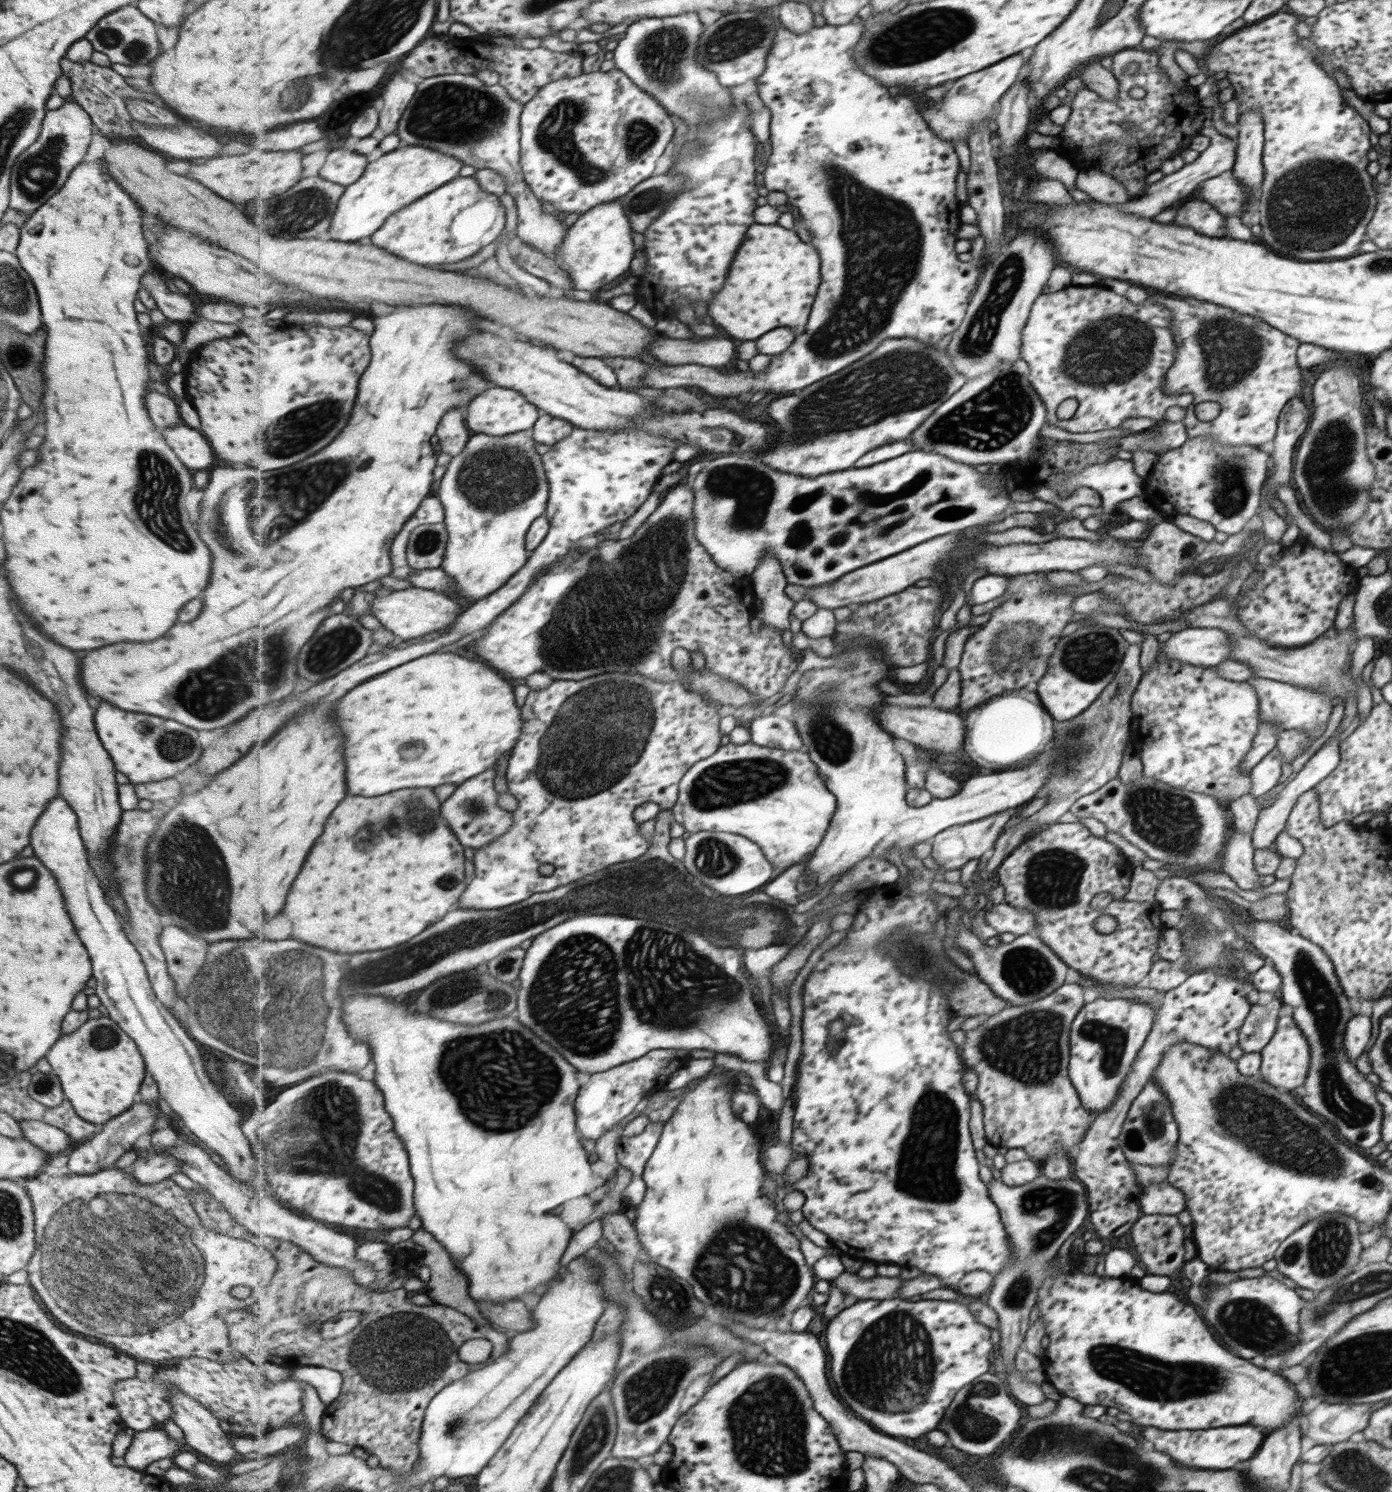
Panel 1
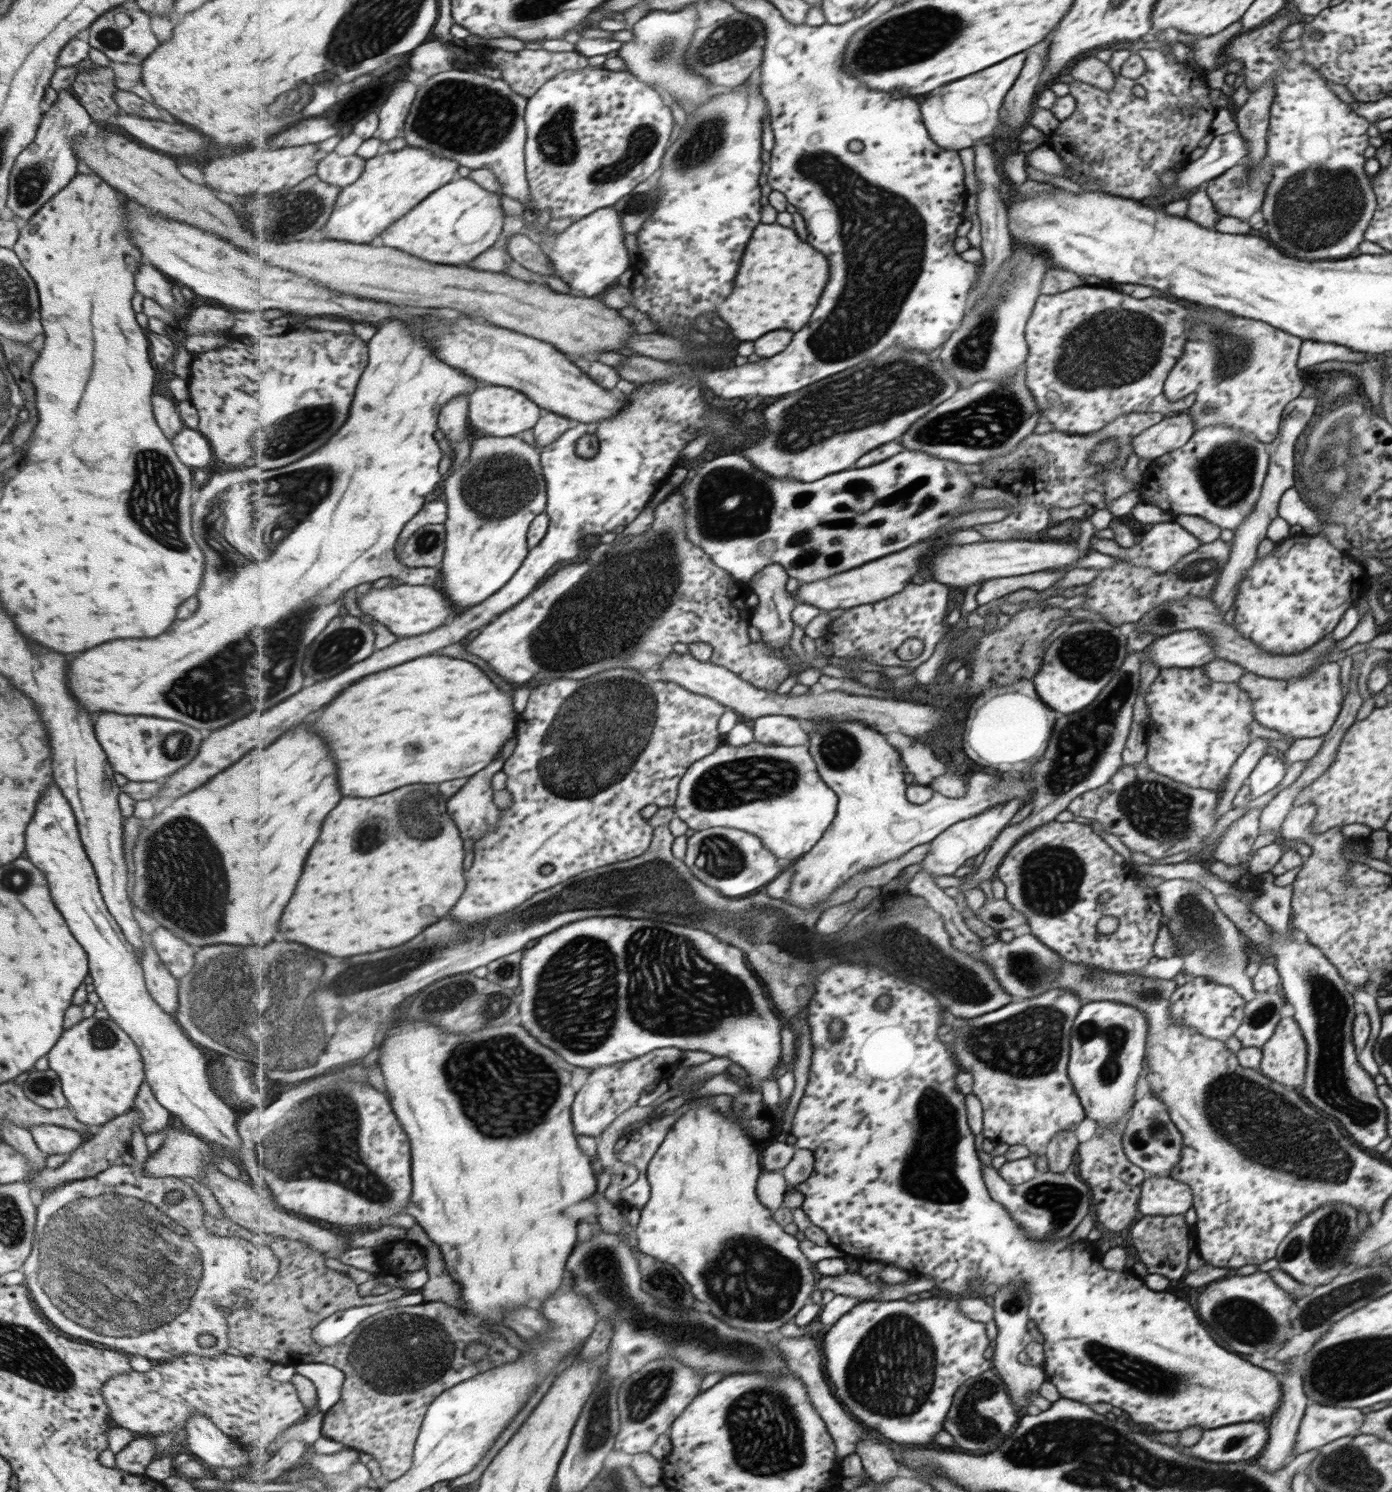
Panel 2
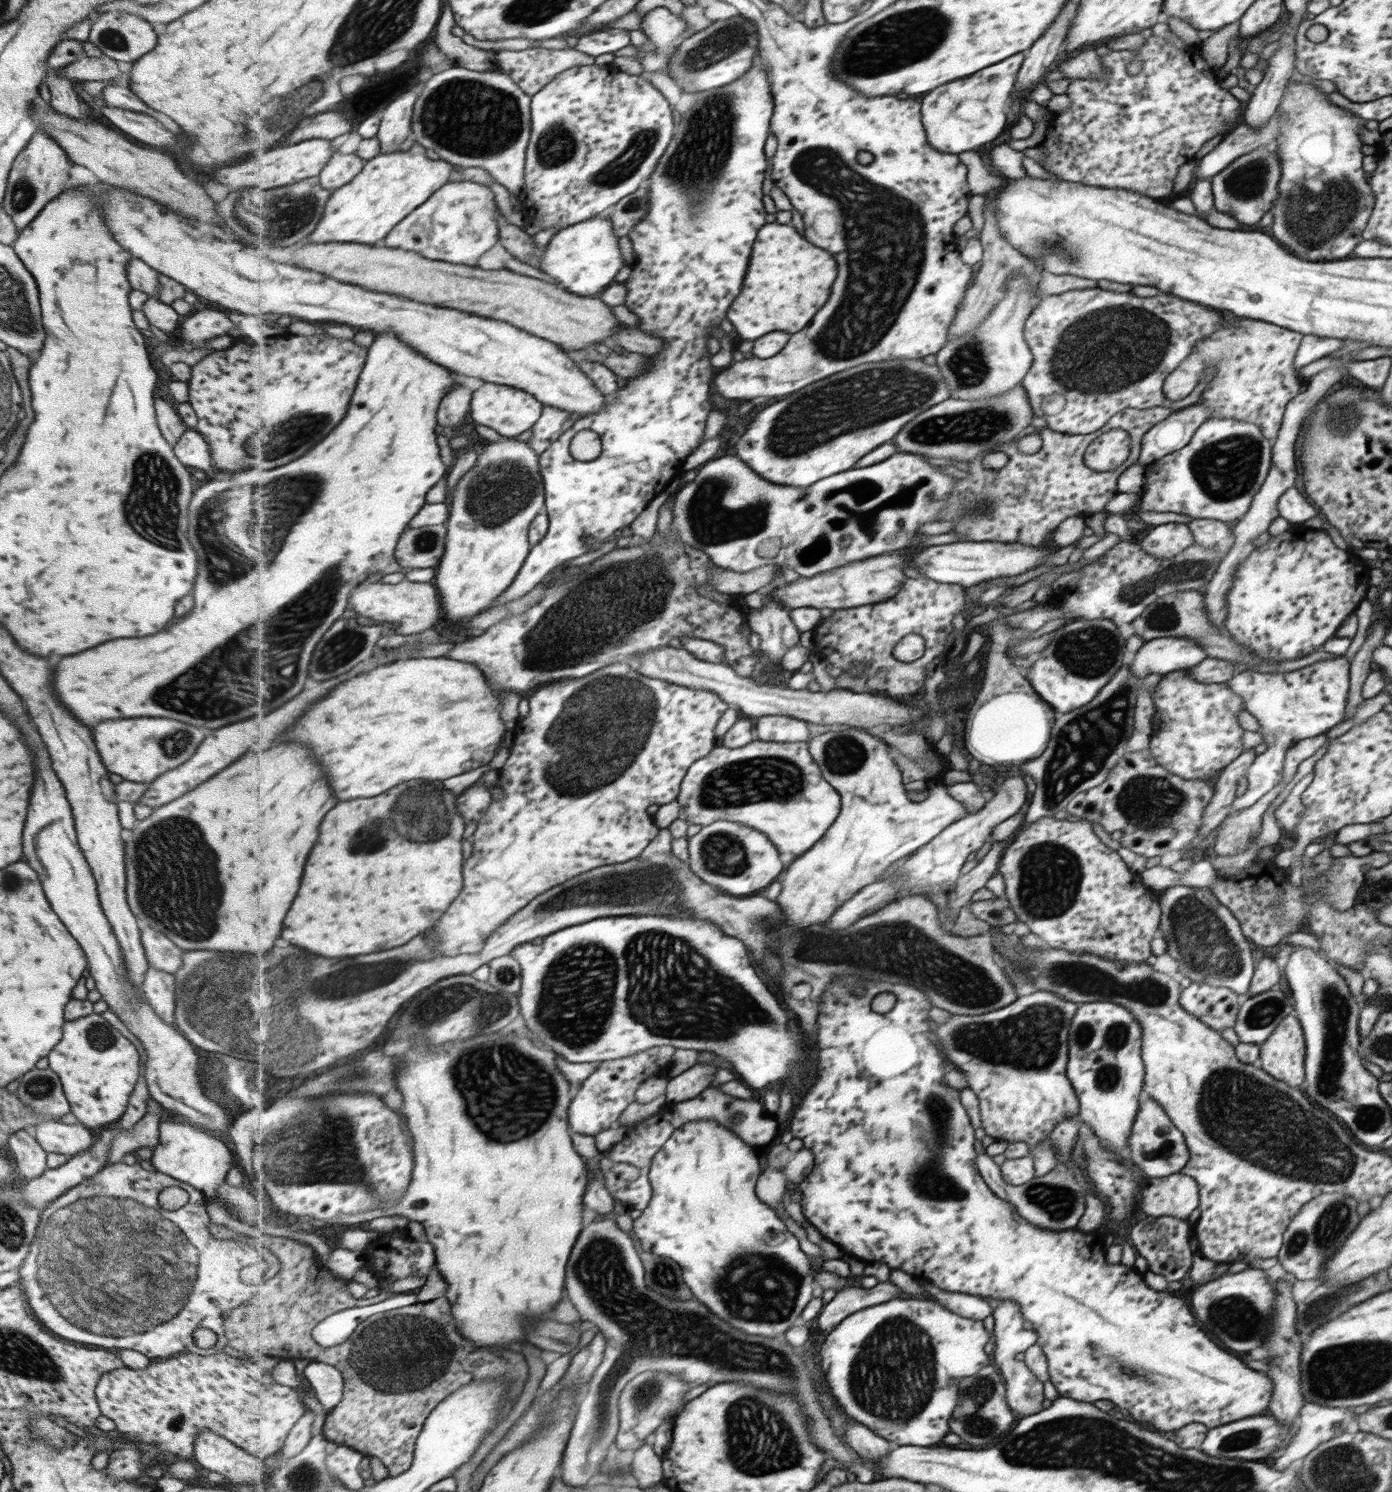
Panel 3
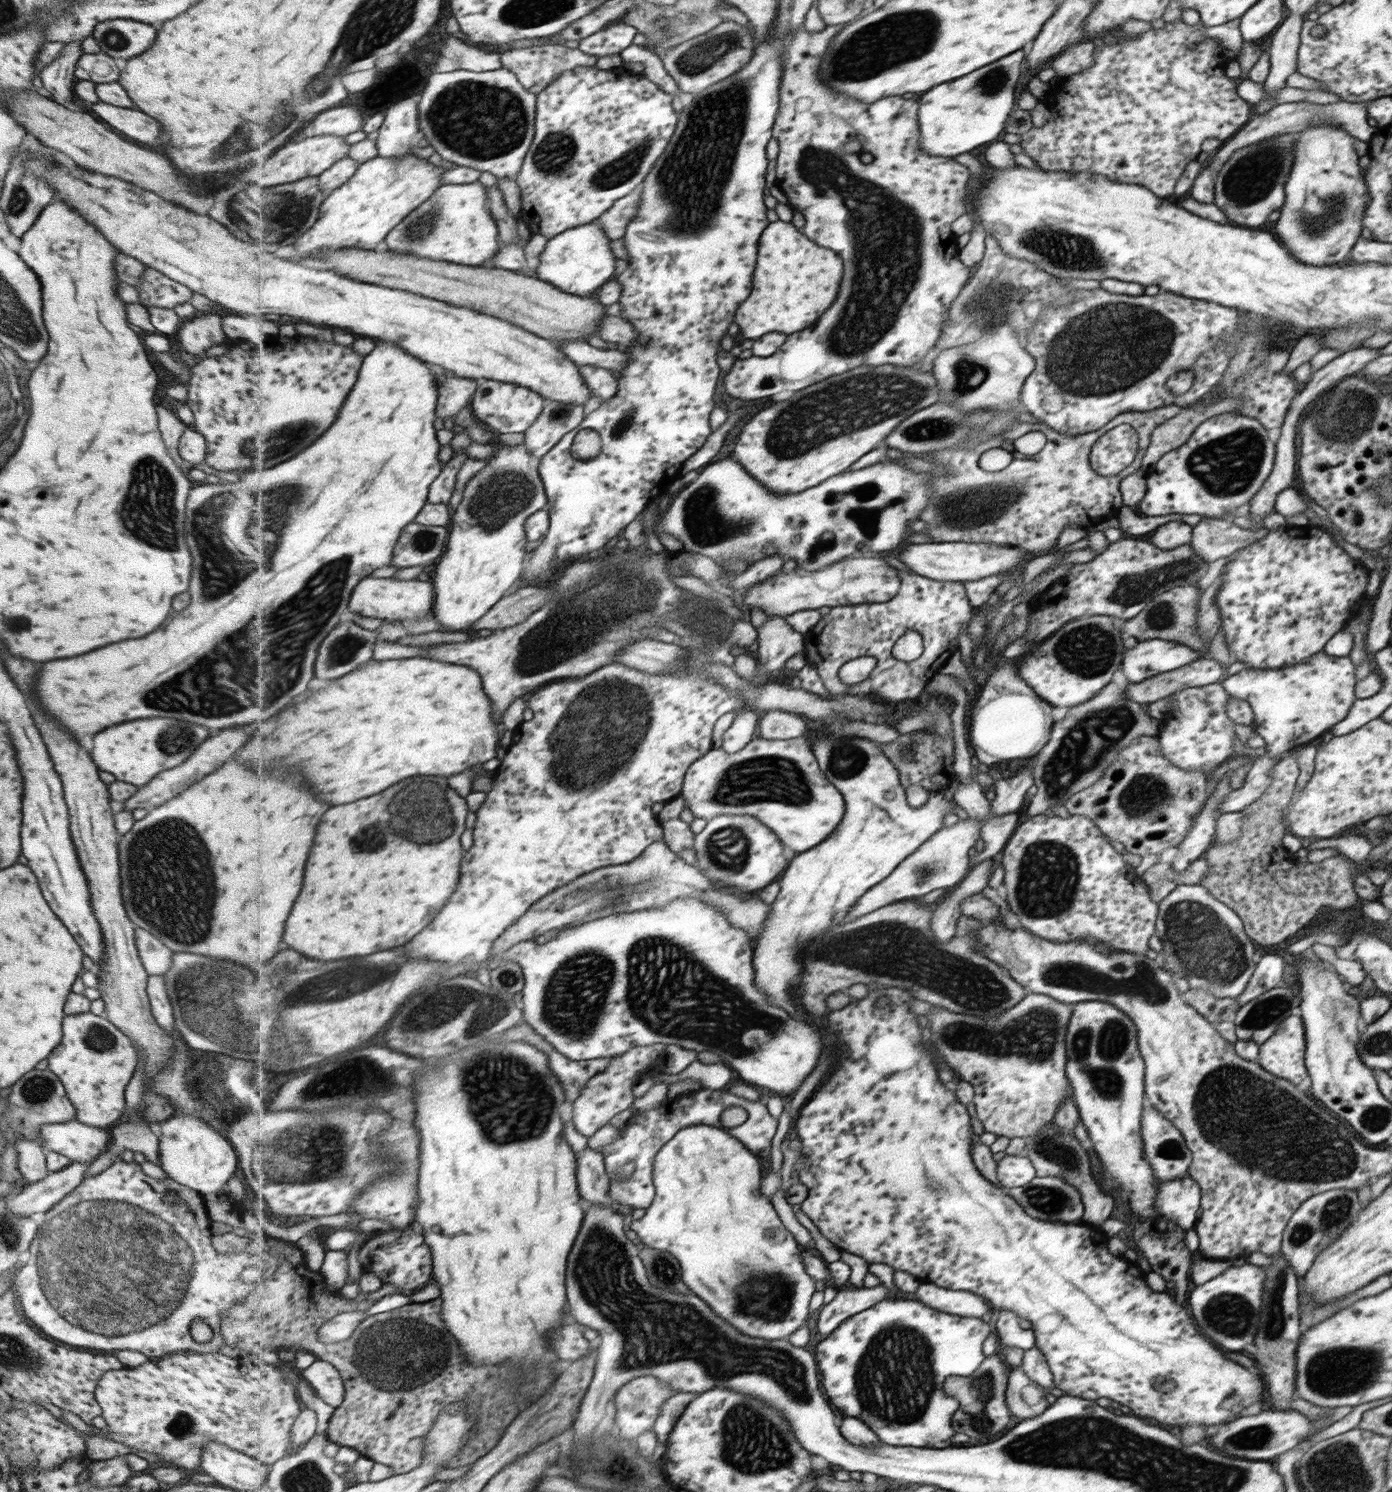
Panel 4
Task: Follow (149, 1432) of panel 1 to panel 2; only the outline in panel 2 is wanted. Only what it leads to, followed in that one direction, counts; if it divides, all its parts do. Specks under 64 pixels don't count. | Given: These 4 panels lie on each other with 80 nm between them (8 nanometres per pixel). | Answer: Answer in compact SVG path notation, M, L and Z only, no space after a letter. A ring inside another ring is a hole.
M134 1436L121 1451L114 1454L115 1468L129 1474L143 1475L147 1464L158 1458L153 1441L154 1437Z

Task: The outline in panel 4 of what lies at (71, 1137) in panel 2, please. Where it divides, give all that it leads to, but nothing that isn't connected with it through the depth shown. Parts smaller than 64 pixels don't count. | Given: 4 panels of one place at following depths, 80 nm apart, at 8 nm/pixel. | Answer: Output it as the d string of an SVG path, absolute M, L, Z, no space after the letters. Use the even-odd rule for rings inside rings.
M75 1118L63 1123L42 1124L38 1136L44 1151L57 1152L80 1163L95 1160L111 1141L103 1127L87 1126Z

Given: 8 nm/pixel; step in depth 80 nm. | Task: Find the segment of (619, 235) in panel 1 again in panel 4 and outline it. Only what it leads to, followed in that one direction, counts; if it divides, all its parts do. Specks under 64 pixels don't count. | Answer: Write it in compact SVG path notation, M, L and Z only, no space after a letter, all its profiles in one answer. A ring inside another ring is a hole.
M599 221L570 228L548 241L546 249L540 256L537 276L561 288L563 292L575 296L589 296L599 292L603 286L615 278L617 258L611 248L611 238Z

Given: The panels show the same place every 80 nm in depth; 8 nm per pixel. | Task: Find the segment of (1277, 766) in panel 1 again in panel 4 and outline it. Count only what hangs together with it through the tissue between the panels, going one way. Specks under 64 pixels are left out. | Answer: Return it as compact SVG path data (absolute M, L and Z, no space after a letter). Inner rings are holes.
M1343 651L1339 656L1331 656L1324 652L1316 652L1307 660L1295 665L1283 667L1281 669L1241 669L1241 671L1226 677L1220 683L1231 696L1245 700L1249 704L1253 713L1253 730L1264 740L1264 748L1267 751L1265 756L1253 759L1252 766L1241 782L1239 789L1231 789L1229 795L1218 804L1218 809L1224 815L1233 811L1242 810L1248 804L1255 802L1261 793L1269 787L1273 780L1273 769L1277 764L1277 757L1285 751L1291 751L1297 746L1309 744L1315 737L1325 734L1340 720L1345 718L1349 707L1356 698L1354 695L1354 684L1356 678L1354 675L1354 664L1350 661L1347 653Z

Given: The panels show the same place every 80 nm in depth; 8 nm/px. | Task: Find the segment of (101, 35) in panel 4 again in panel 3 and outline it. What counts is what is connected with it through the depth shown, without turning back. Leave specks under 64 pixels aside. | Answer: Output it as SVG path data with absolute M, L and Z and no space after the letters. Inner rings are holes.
M108 12L97 16L96 20L91 23L88 40L95 44L103 55L116 61L133 63L155 46L156 36L152 25L140 16Z

